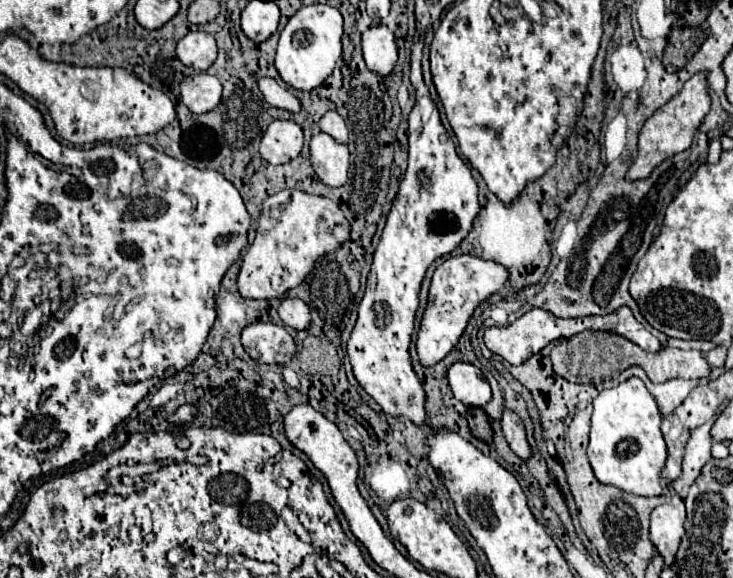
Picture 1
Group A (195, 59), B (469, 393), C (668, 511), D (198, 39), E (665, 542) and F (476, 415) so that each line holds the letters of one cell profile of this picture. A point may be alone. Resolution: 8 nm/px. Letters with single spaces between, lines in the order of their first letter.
A D
B
C E
F

